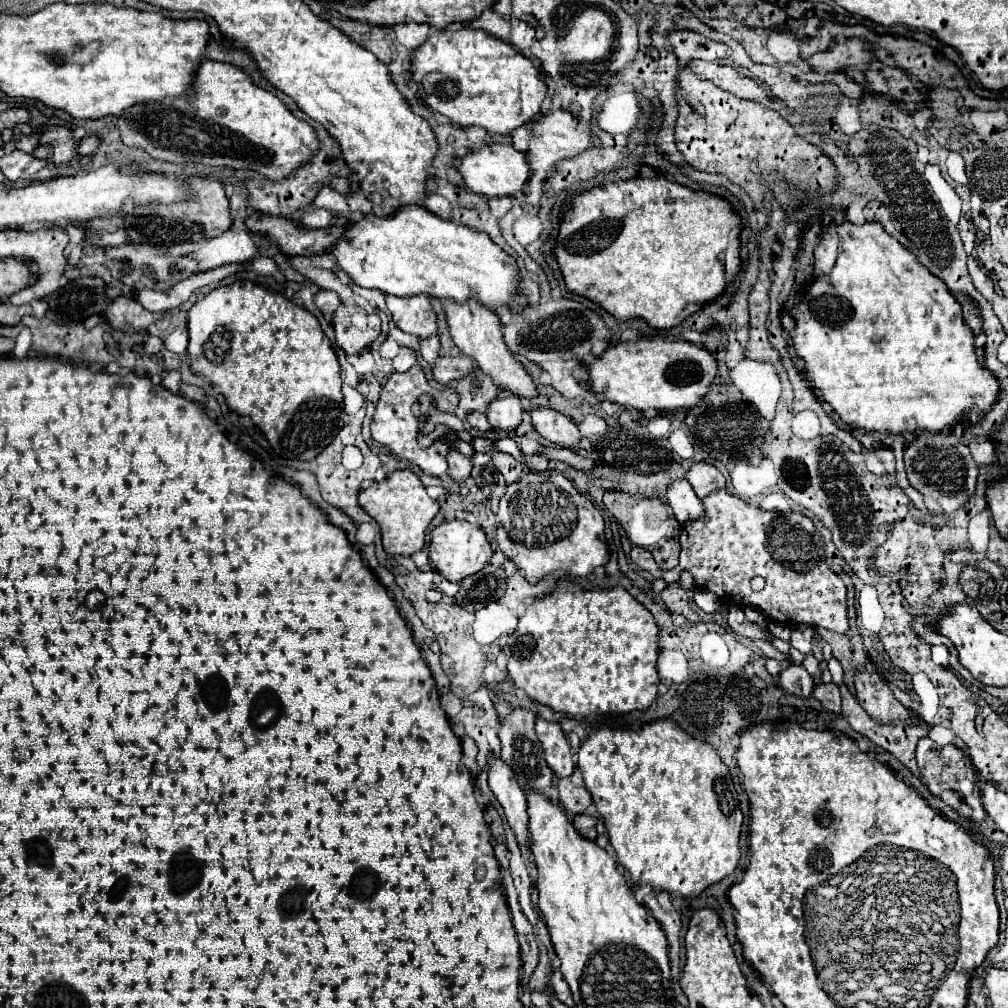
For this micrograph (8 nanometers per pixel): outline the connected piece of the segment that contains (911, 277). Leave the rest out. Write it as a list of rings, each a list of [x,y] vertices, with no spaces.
[[[843,219],[841,223],[831,223],[819,233],[819,245],[813,251],[813,277],[809,283],[797,289],[795,293],[795,305],[789,309],[789,315],[795,321],[795,327],[789,331],[789,337],[793,339],[795,355],[805,361],[805,373],[807,377],[815,383],[815,387],[821,391],[823,399],[831,405],[831,409],[839,415],[839,419],[849,425],[849,427],[861,427],[865,431],[885,431],[885,433],[919,433],[929,431],[929,433],[939,433],[947,427],[953,427],[955,421],[971,421],[977,423],[983,419],[983,415],[989,411],[989,407],[997,399],[999,391],[999,381],[993,379],[993,375],[977,361],[975,351],[973,351],[973,333],[963,321],[961,305],[957,299],[947,291],[945,283],[937,279],[935,275],[929,273],[927,267],[921,267],[919,259],[905,249],[895,237],[887,235],[881,223],[869,221],[863,225],[853,225],[851,221]]]

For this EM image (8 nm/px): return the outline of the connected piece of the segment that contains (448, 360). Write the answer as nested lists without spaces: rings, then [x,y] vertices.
[[[467,355],[439,357],[435,361],[435,365],[431,365],[431,373],[433,373],[433,379],[437,383],[447,385],[449,381],[455,381],[455,379],[461,379],[461,377],[471,377],[473,365],[475,365],[475,361],[469,359]]]

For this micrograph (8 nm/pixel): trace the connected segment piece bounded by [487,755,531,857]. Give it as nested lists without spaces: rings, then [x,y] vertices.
[[[489,755],[487,757],[487,773],[489,773],[489,787],[499,799],[505,817],[509,821],[509,827],[515,831],[517,841],[525,847],[525,851],[531,857],[529,851],[529,831],[527,831],[527,801],[525,793],[517,785],[517,779],[513,775],[513,769],[499,757],[499,755]]]

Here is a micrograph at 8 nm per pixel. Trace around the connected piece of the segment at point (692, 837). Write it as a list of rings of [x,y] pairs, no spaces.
[[[659,719],[647,723],[641,729],[633,730],[630,727],[601,727],[595,728],[593,733],[581,741],[581,747],[577,751],[577,767],[583,773],[583,781],[587,791],[593,797],[593,803],[597,805],[597,811],[603,815],[605,827],[607,827],[607,835],[609,835],[609,843],[613,845],[615,853],[617,853],[617,861],[625,867],[625,871],[629,873],[629,879],[633,883],[639,885],[649,885],[655,891],[667,891],[671,895],[683,895],[683,897],[695,897],[701,891],[705,891],[709,885],[721,881],[723,877],[731,875],[737,867],[739,861],[739,831],[741,831],[741,823],[743,823],[743,813],[739,807],[739,795],[733,787],[733,779],[729,769],[725,767],[725,763],[719,759],[717,751],[713,747],[709,747],[705,741],[699,741],[691,735],[687,735],[681,727],[677,727],[675,721],[671,719]]]

